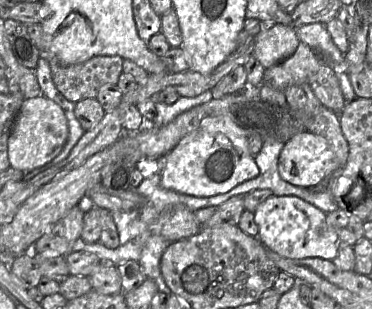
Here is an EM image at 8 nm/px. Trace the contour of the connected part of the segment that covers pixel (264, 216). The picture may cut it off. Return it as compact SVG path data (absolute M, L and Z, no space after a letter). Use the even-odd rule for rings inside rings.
M272 195L255 209L254 220L259 228L257 238L267 249L283 257L333 260L338 253L338 244L342 242L328 224L324 211L294 195Z

